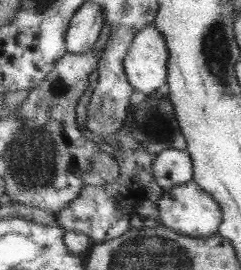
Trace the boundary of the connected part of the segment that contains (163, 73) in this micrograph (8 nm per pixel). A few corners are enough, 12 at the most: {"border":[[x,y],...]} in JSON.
{"border":[[152,23],[124,61],[129,83],[146,97],[168,83],[170,53]]}

